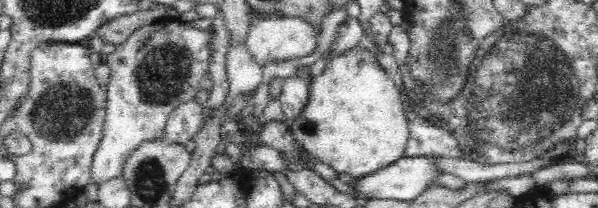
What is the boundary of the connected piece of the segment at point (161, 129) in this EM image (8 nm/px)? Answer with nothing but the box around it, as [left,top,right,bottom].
[91,18,214,184]

